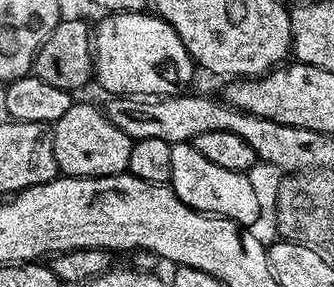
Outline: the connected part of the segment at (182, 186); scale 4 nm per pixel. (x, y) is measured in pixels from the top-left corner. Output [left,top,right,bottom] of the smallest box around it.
[170,143,260,226]

